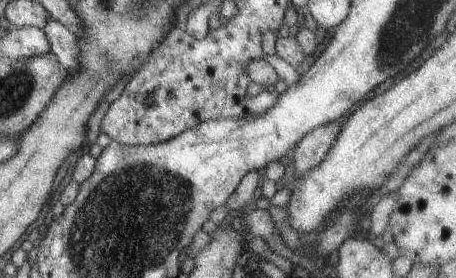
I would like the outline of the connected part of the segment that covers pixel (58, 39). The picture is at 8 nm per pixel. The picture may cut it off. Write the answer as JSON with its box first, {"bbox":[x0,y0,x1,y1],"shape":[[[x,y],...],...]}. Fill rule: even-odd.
{"bbox":[43,16,81,77],"shape":[[[52,16],[47,19],[43,30],[50,42],[51,52],[59,59],[59,63],[66,71],[66,77],[81,69],[78,63],[80,49],[77,46],[76,33]]]}

